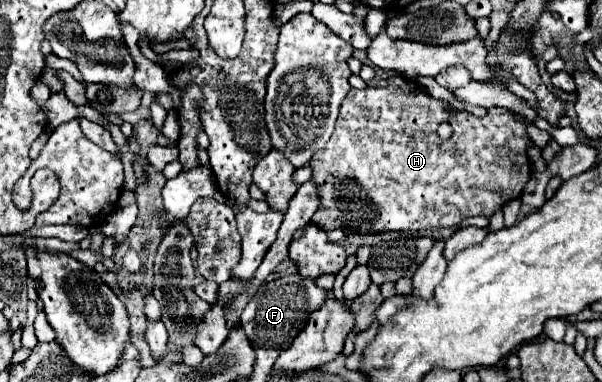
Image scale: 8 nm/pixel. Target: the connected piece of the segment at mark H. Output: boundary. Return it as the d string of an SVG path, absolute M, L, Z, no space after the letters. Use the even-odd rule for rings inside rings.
M395 76L387 80L387 86L379 86L379 88L365 88L365 90L351 90L347 94L347 98L341 102L341 112L335 124L335 132L331 136L331 140L327 142L327 146L323 150L319 150L313 160L313 180L319 182L319 194L321 194L321 206L319 210L313 214L313 222L323 228L323 230L335 230L335 228L343 228L347 234L379 234L379 232L391 232L391 230L429 230L429 228L451 228L457 226L461 220L469 218L469 216L485 216L491 218L491 214L499 208L503 208L503 204L507 204L513 198L519 198L525 184L531 178L531 164L527 158L527 148L531 146L531 138L525 132L525 124L521 120L517 120L509 110L505 108L493 108L489 110L489 114L485 118L475 118L469 112L463 110L445 110L451 108L449 104L431 98L417 82L407 80L403 76ZM441 122L449 122L453 126L453 136L449 140L441 140L437 136L437 126Z

